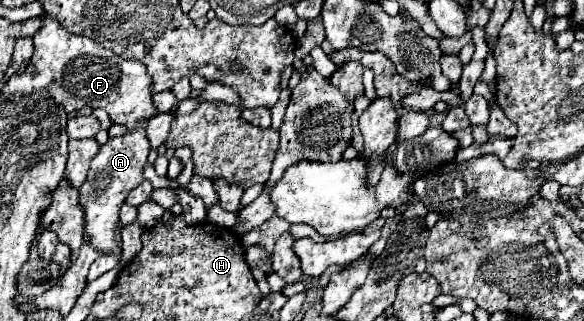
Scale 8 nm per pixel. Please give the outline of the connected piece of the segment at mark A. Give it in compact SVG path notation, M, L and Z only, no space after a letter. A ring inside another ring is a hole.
M143 119L135 129L127 131L125 135L109 139L91 161L87 181L79 189L79 199L85 209L85 235L91 237L91 245L99 251L111 251L119 247L119 243L113 239L113 229L119 221L119 209L125 197L133 187L137 187L143 181L143 167L151 149L149 139L145 135L147 123L149 121Z

